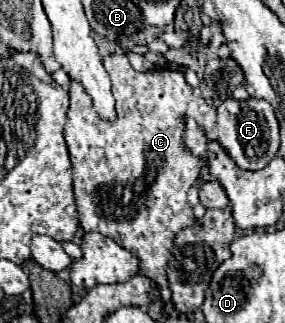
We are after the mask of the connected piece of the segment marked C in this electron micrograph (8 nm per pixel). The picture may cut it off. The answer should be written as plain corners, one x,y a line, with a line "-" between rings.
106,54
102,60
104,68
110,72
112,80
112,96
116,100
116,120
102,120
94,110
92,98
84,92
84,86
78,80
70,82
70,108
64,126
64,140
68,146
72,174
74,174
74,196
76,208
80,216
80,226
86,232
100,232
130,254
140,260
140,274
154,280
160,288
160,298
164,302
170,300
168,288
168,262
172,258
172,244
180,230
190,228
194,220
192,206
186,200
188,188
198,180
202,166
206,160
202,156
194,156
182,140
186,116
194,118
208,140
216,140
216,108
206,104
204,98
196,98
192,88
186,84
182,72
178,70
152,70
152,72
136,72
124,54

